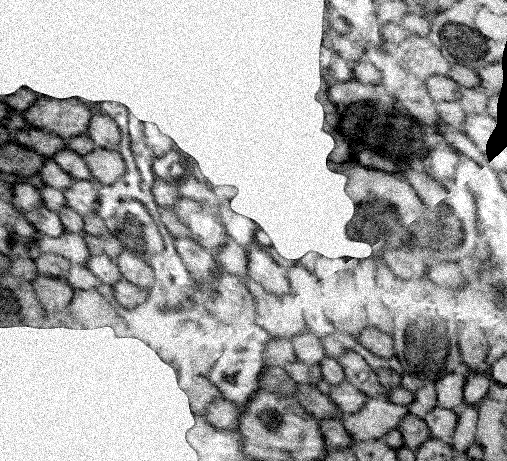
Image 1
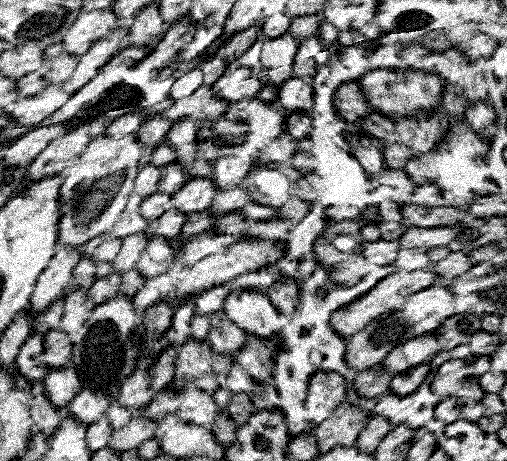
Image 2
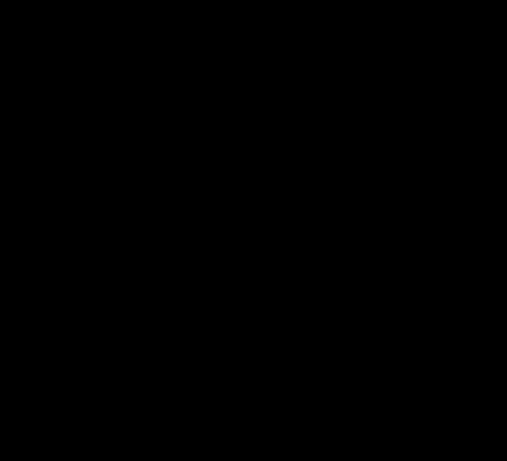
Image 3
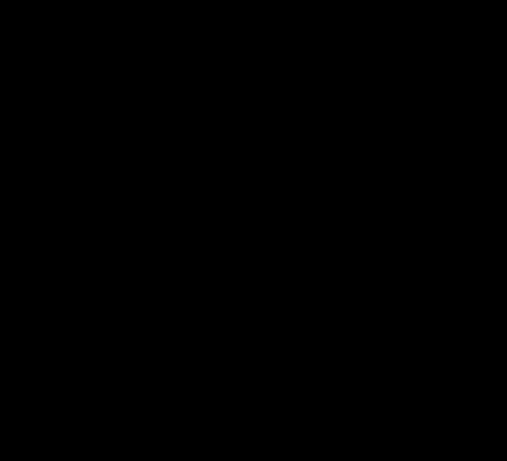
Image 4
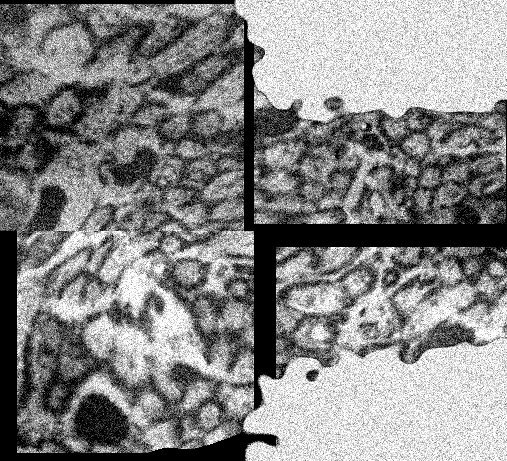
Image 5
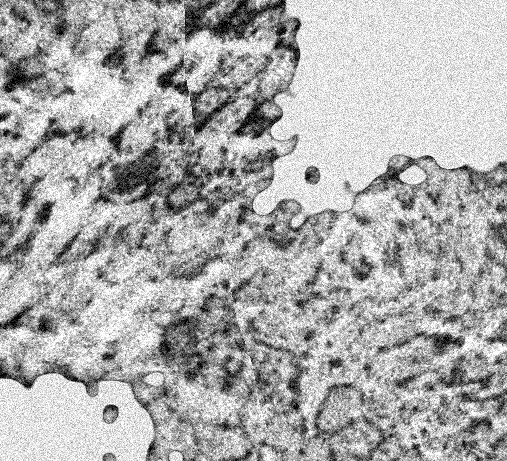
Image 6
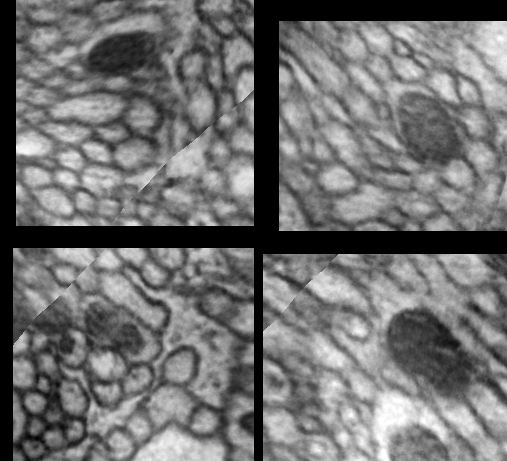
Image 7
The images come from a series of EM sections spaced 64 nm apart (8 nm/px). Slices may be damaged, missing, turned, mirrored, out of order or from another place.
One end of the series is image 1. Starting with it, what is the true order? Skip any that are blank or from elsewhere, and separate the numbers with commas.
1, 7, 2, 6, 5

